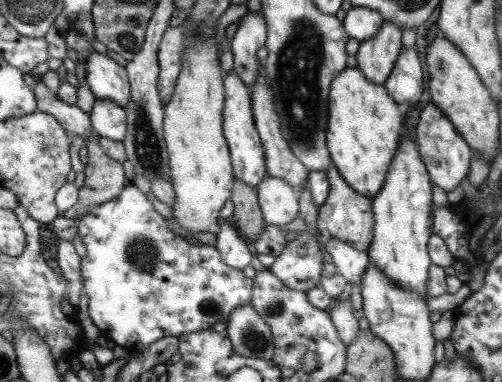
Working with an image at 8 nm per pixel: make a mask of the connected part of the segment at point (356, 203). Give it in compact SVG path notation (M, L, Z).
M331 165L327 173L331 183L330 195L324 204L318 206L318 217L321 227L330 231L332 238L348 243L353 249L360 252L367 252L371 246L374 236L374 212L372 200L356 193L354 189L346 184L346 181L339 175L337 168Z

